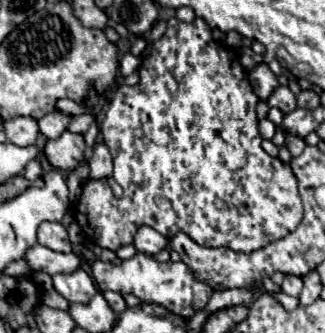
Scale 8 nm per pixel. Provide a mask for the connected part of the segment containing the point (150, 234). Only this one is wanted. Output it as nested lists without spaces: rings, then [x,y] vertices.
[[[140,226],[140,230],[134,234],[134,248],[138,252],[158,254],[166,246],[168,246],[168,240],[150,226]]]

